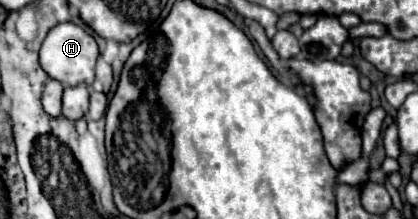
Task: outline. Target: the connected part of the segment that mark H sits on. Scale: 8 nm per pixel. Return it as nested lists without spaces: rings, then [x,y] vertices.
[[[60,23],[60,25],[52,27],[40,49],[42,69],[48,73],[50,79],[56,79],[68,87],[74,87],[80,83],[92,85],[96,59],[98,59],[98,45],[96,45],[94,37],[74,23]]]

